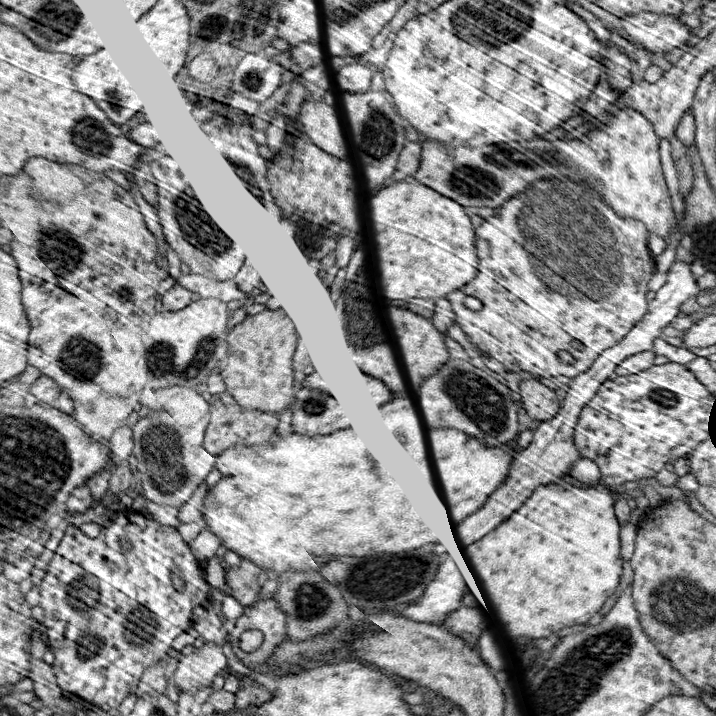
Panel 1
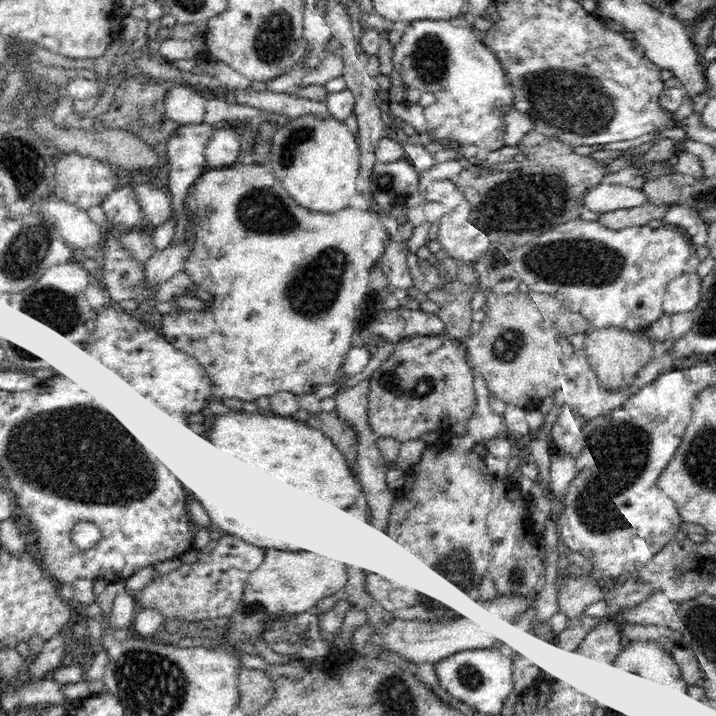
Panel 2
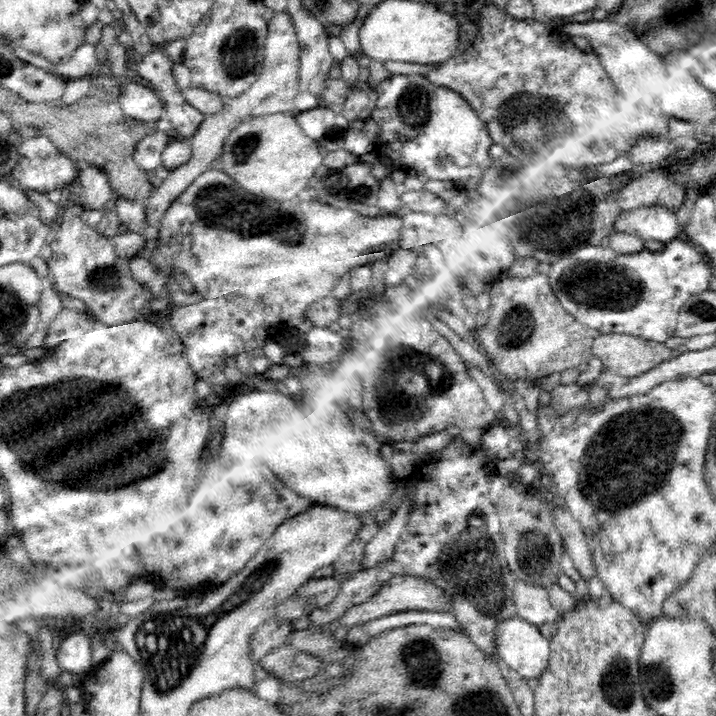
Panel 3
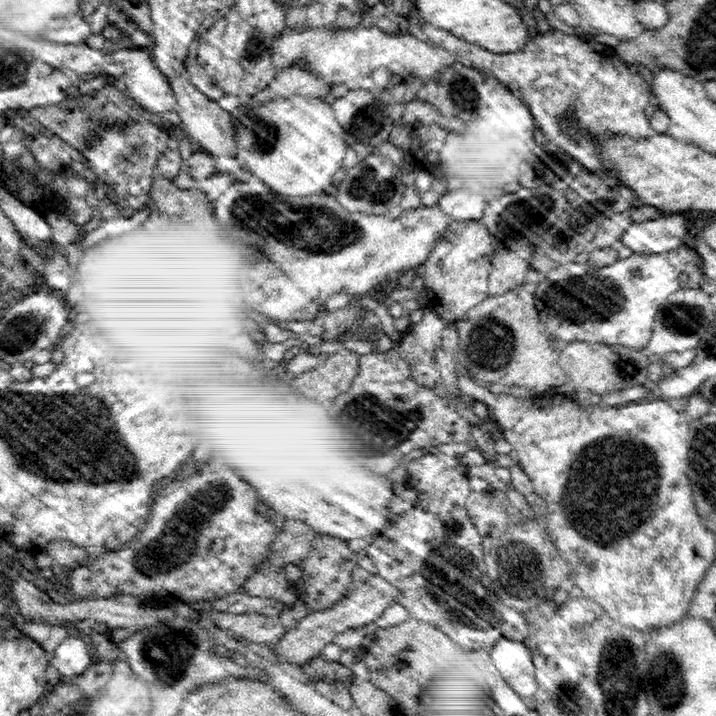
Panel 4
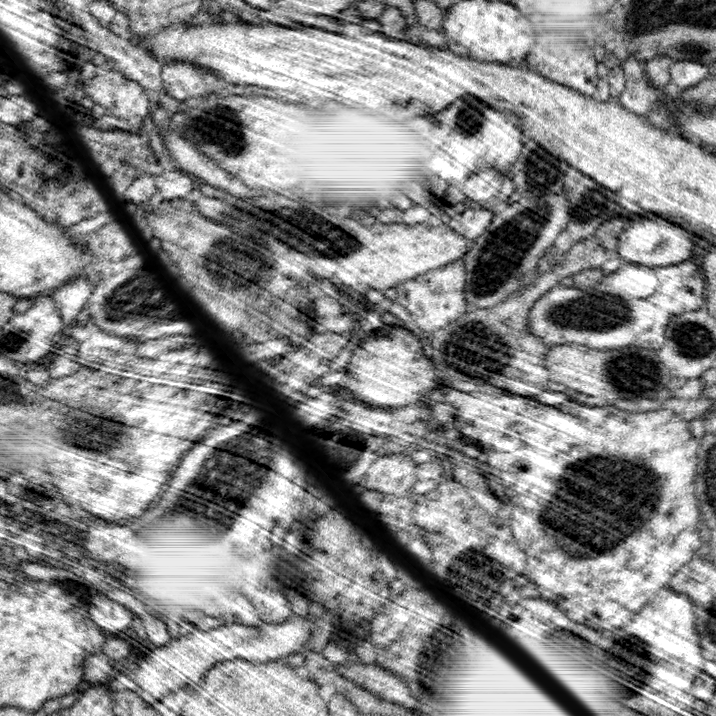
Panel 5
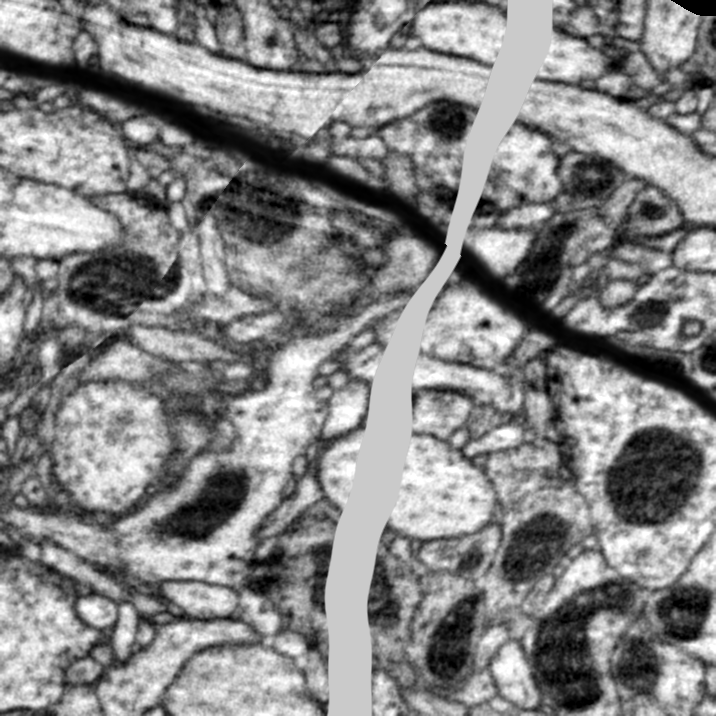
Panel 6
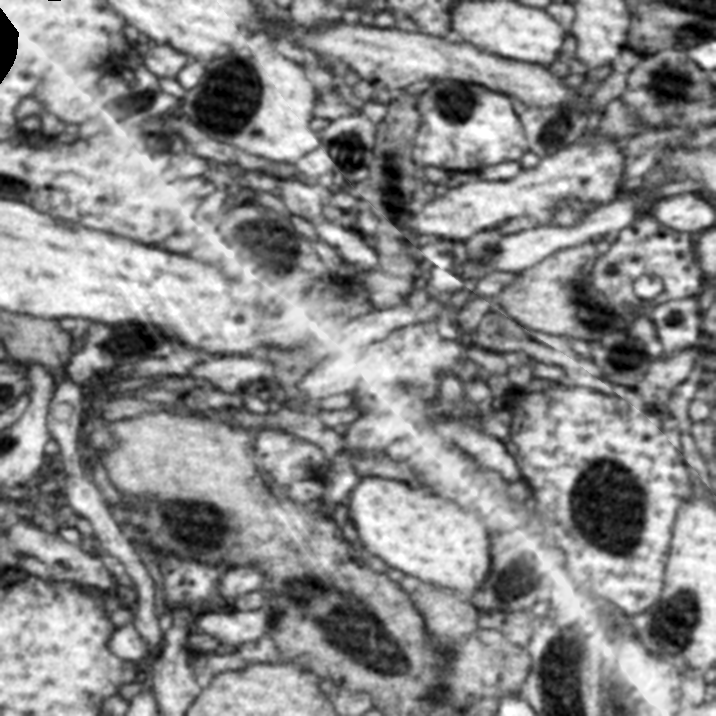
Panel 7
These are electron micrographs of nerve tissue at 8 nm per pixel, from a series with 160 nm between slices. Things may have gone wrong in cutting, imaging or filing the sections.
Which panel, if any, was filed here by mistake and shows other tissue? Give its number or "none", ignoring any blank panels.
1

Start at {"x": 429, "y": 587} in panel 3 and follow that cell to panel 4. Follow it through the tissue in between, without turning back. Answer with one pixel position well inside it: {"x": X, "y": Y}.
{"x": 301, "y": 643}

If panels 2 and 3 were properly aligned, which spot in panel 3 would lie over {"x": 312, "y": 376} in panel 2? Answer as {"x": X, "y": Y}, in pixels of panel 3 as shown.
{"x": 292, "y": 352}

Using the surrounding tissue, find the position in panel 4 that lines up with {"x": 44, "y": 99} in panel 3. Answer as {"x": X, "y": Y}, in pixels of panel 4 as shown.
{"x": 55, "y": 101}

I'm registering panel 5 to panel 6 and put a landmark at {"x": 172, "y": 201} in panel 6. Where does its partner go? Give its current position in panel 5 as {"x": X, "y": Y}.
{"x": 173, "y": 255}

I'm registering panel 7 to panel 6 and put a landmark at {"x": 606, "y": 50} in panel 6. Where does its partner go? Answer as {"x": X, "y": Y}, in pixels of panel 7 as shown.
{"x": 549, "y": 18}

